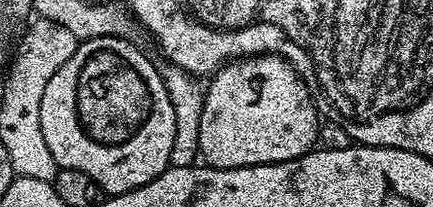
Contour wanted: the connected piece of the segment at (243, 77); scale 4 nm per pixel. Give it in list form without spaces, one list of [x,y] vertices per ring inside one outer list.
[[[256,54],[232,60],[210,75],[208,82],[211,83],[206,83],[201,108],[199,158],[214,170],[284,162],[305,156],[316,149],[321,115],[311,99],[311,89],[284,58],[277,54]]]

